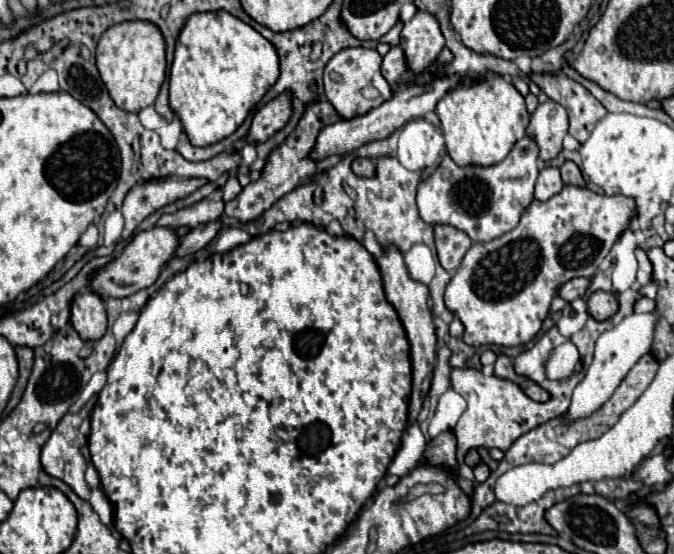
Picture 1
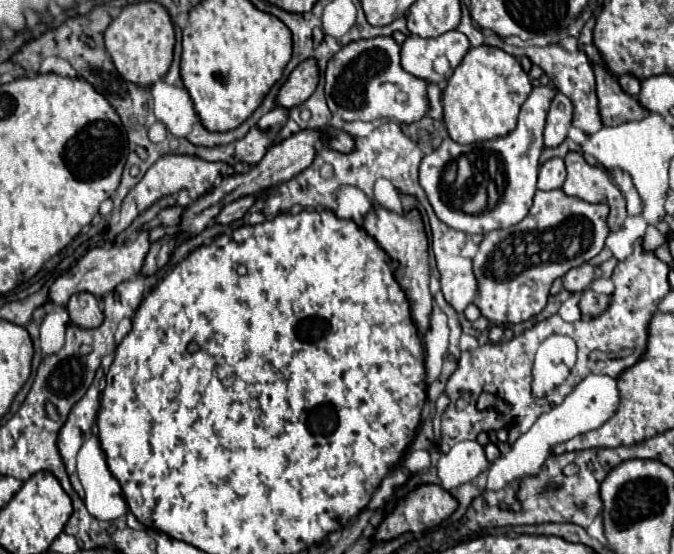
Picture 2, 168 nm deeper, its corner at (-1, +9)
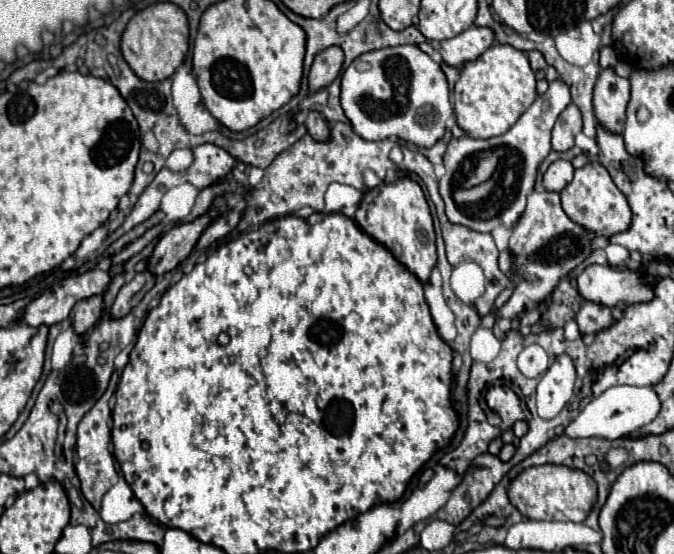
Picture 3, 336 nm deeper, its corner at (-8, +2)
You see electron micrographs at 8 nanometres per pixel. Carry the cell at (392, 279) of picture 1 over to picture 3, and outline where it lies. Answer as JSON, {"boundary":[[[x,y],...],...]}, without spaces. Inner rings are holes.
{"boundary":[[[399,179],[395,183],[381,183],[379,187],[369,189],[363,195],[355,221],[367,235],[385,245],[399,263],[415,273],[423,285],[429,283],[429,275],[437,265],[435,231],[427,199],[415,181]]]}

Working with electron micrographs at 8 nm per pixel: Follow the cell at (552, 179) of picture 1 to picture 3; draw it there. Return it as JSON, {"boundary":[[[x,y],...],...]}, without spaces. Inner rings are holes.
{"boundary":[[[557,159],[555,163],[551,163],[549,169],[543,175],[545,191],[557,191],[559,193],[561,189],[565,189],[571,183],[571,179],[573,179],[573,171],[575,169],[573,169],[571,161]]]}

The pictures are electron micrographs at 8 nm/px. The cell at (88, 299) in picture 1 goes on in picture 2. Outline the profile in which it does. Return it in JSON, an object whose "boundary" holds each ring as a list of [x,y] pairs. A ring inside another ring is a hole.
{"boundary":[[[88,292],[74,294],[68,302],[70,320],[80,328],[98,328],[102,324],[104,314],[100,308],[100,300]]]}

